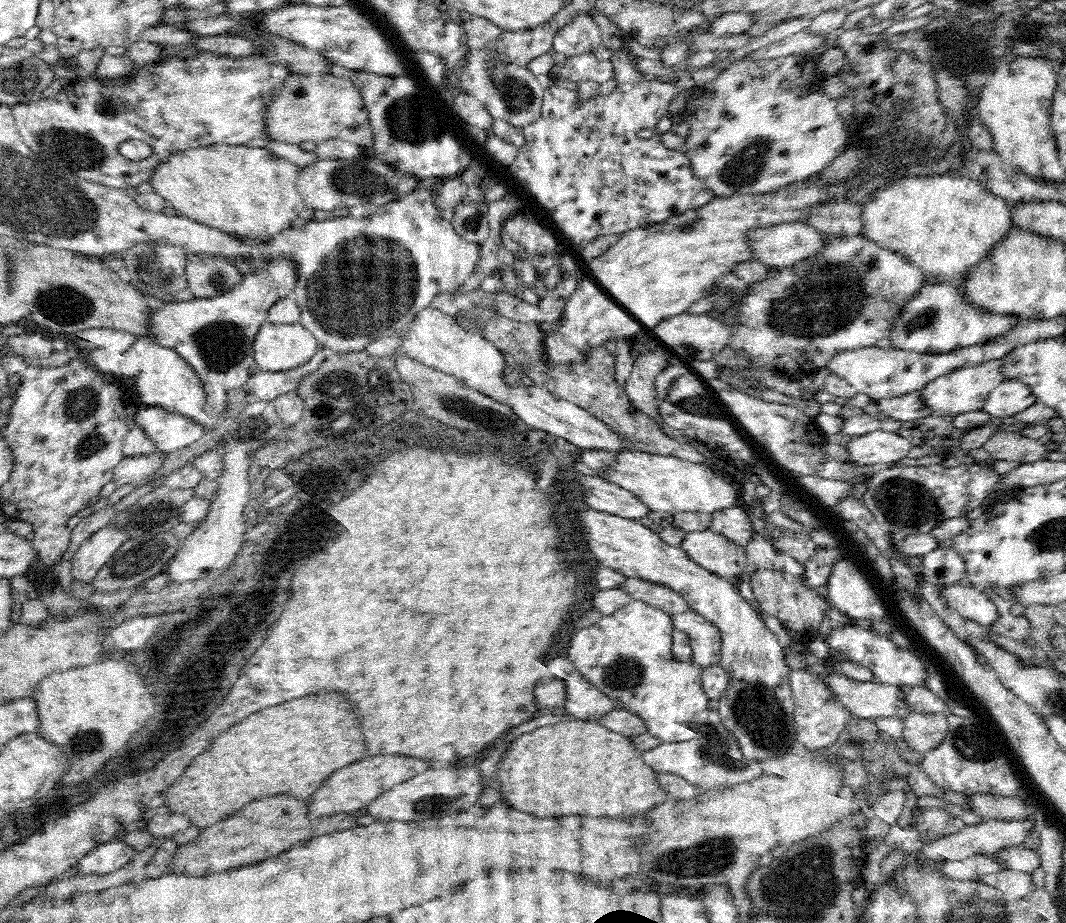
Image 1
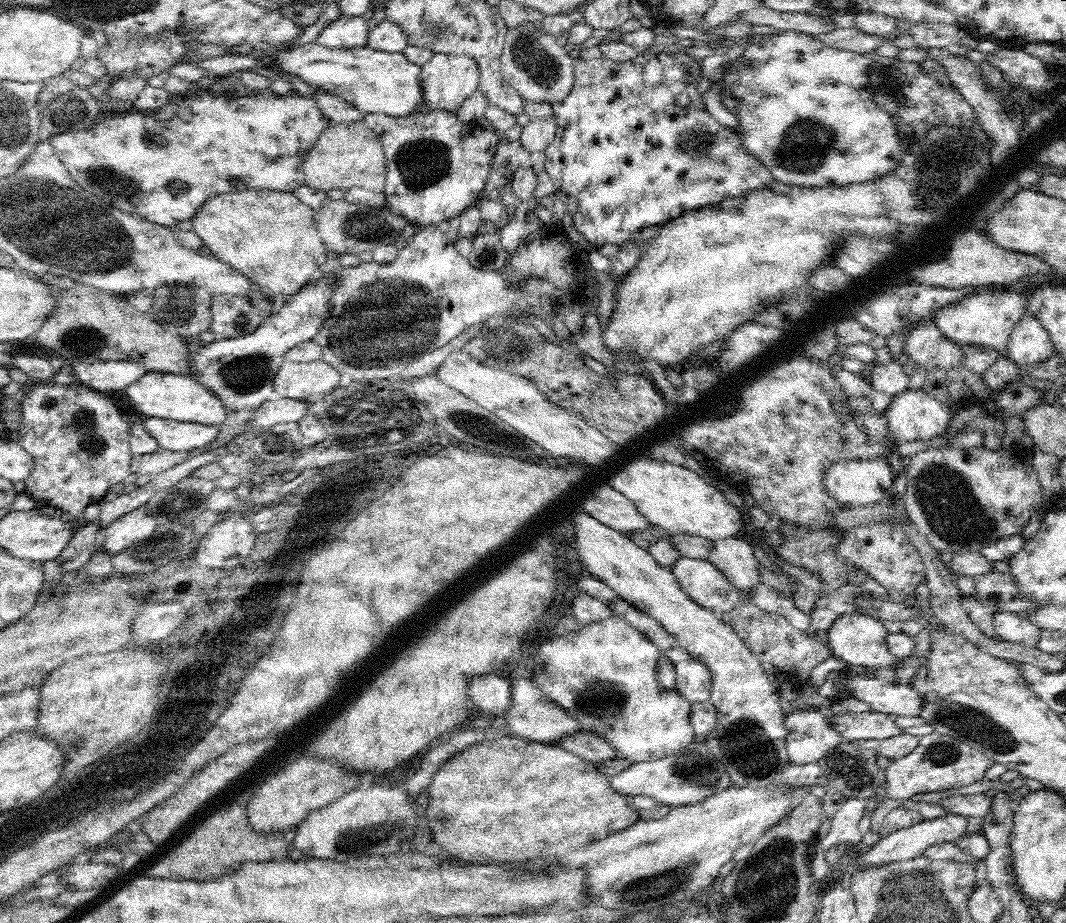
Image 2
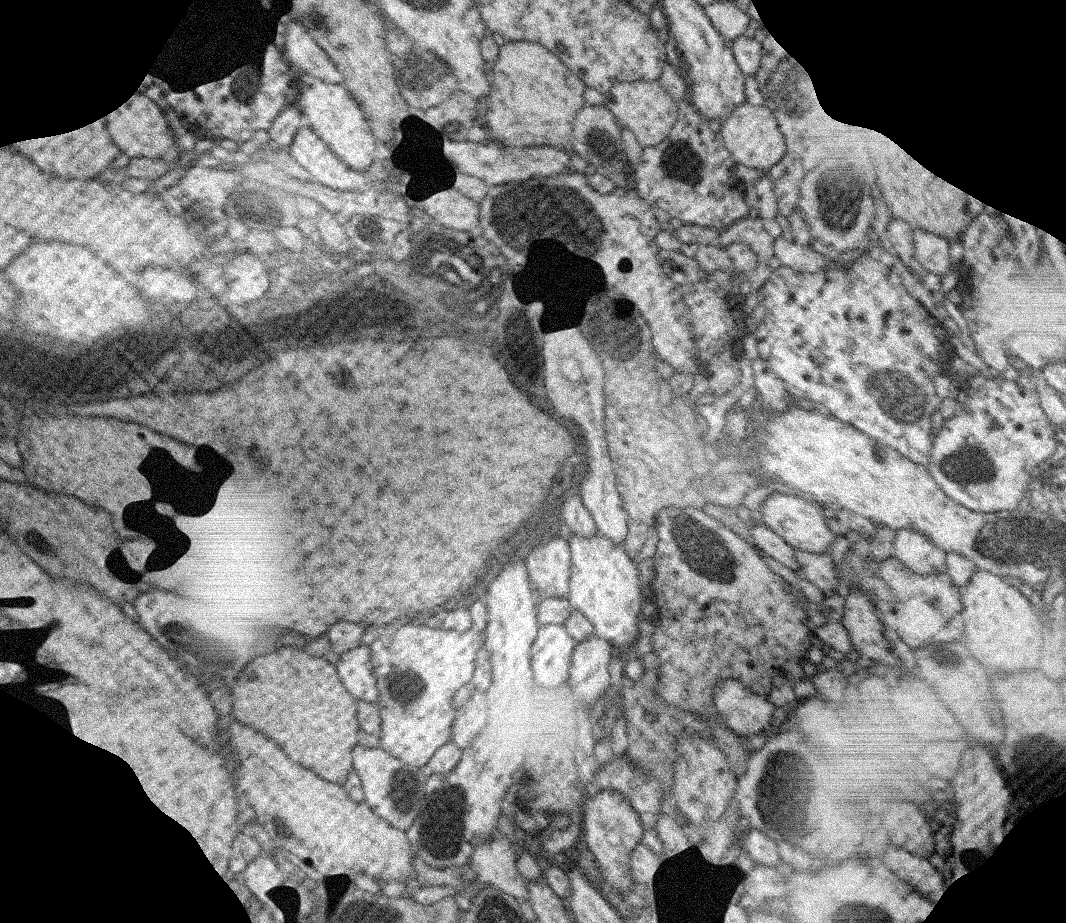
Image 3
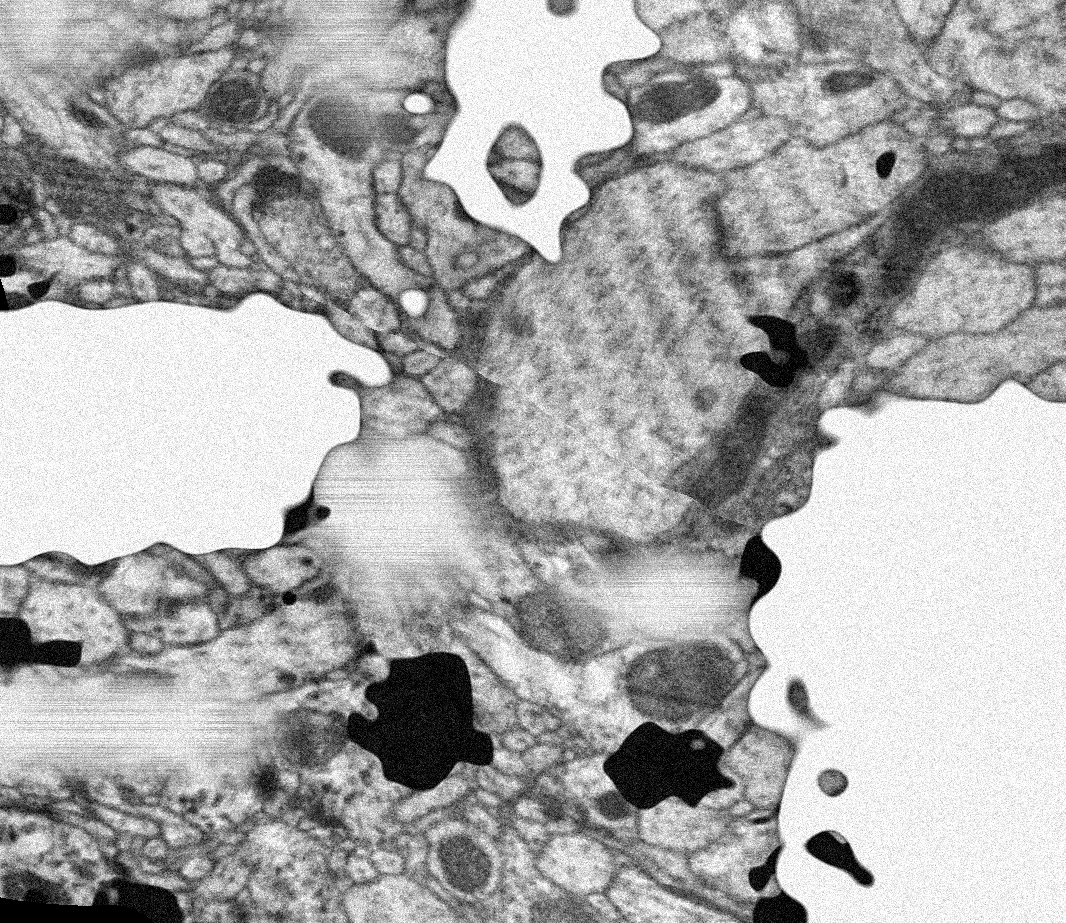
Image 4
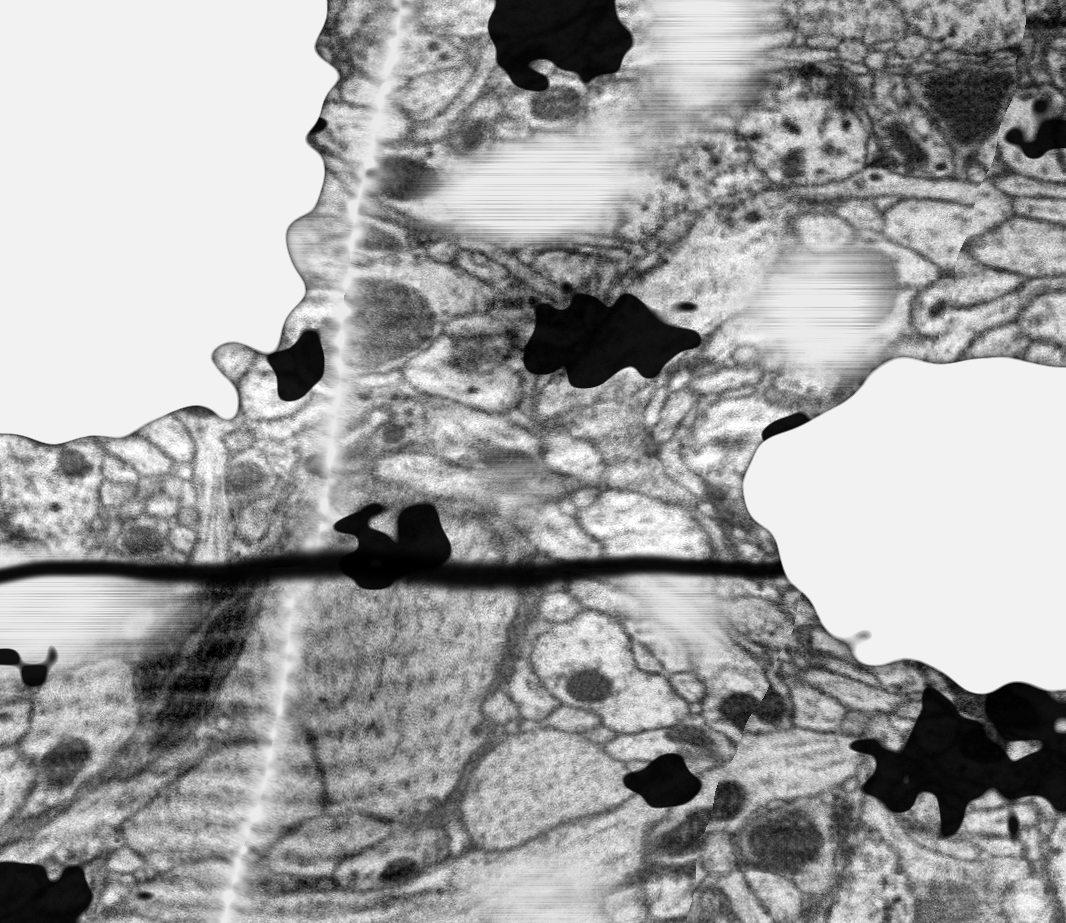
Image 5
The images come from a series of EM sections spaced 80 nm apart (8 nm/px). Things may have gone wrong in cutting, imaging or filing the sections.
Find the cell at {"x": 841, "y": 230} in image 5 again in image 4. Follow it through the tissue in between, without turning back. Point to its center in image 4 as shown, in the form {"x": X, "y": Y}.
{"x": 184, "y": 621}

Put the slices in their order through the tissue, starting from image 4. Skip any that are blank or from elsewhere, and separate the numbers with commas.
4, 3, 2, 1, 5

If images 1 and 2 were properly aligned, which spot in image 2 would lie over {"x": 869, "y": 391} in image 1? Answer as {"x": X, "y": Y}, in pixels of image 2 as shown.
{"x": 883, "y": 337}

